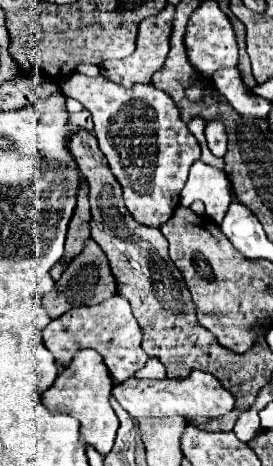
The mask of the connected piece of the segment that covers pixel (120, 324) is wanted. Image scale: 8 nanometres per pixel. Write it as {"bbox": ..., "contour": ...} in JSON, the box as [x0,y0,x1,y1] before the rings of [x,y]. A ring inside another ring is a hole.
{"bbox":[42,295,148,383],"contour":[[[114,295],[112,299],[106,299],[96,307],[78,307],[64,313],[58,319],[52,319],[44,327],[42,337],[46,347],[52,351],[56,363],[62,367],[70,363],[70,357],[74,355],[76,349],[82,349],[82,347],[96,349],[104,357],[104,363],[116,383],[130,379],[140,367],[144,367],[148,359],[148,355],[140,347],[140,341],[142,341],[140,325],[132,315],[130,303],[120,295]]]}

